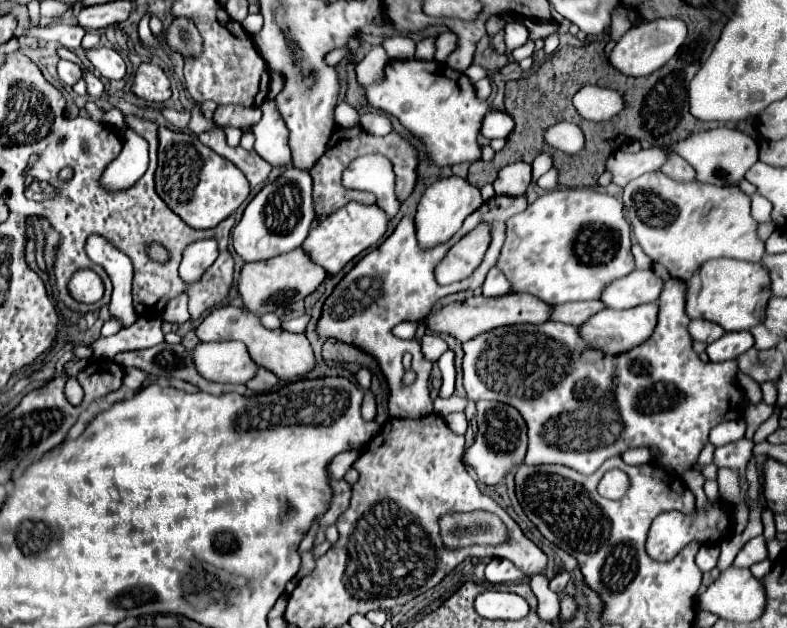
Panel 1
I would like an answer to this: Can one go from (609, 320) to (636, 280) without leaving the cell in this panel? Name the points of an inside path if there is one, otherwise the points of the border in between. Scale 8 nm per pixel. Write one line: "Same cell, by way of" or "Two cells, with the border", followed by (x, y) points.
Two cells, with the border (604, 308), (623, 310), (630, 309), (631, 307), (637, 307), (637, 305), (644, 305), (647, 303), (656, 302)

